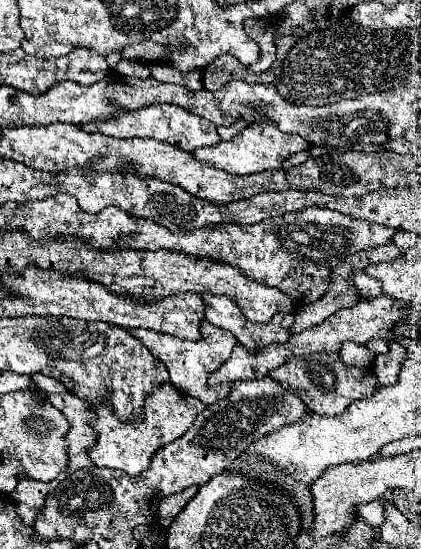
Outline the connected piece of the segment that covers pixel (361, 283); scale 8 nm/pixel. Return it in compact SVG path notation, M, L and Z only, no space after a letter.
M354 271L352 279L354 279L354 289L358 291L358 295L362 299L374 299L374 297L384 293L382 285L378 283L378 279L366 275L366 271Z

